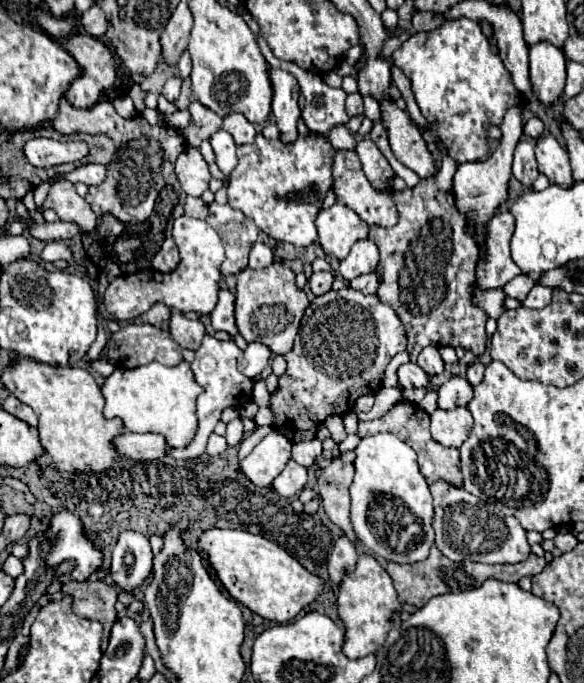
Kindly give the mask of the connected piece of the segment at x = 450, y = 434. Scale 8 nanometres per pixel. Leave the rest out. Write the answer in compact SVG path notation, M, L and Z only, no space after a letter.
M468 408L454 410L434 410L430 414L430 434L442 446L460 448L470 436L472 416Z

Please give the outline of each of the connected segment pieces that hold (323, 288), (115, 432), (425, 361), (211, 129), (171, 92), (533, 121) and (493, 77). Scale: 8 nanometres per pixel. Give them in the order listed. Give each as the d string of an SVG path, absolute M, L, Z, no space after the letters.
M314 272L310 278L308 278L308 284L310 284L310 290L314 296L320 296L324 292L328 292L332 288L332 272Z
M18 358L2 372L2 382L20 402L36 412L40 420L40 442L60 472L98 474L112 468L120 458L112 442L124 432L124 424L118 418L106 420L102 416L104 396L88 370L78 366L48 366L30 358Z
M426 346L426 348L418 354L418 366L420 366L426 374L430 374L430 376L442 374L442 372L444 372L444 362L442 362L442 358L440 358L438 348L436 348L436 346Z
M190 102L188 106L192 120L186 126L186 130L182 132L182 136L186 138L186 142L190 146L200 146L204 140L208 140L214 132L218 132L218 128L222 128L222 118L214 112L210 112L206 106L202 106L200 102Z
M170 78L168 82L166 82L166 86L164 86L164 98L168 100L168 102L174 102L176 98L178 98L178 94L180 94L180 86L182 86L182 80L180 78Z
M530 118L530 120L524 124L524 136L526 136L526 138L538 140L542 134L544 134L544 124L542 124L538 118Z
M468 18L446 20L436 30L412 34L392 54L392 62L410 80L416 104L420 106L426 120L434 122L434 128L436 128L440 140L444 142L444 146L448 148L448 154L458 164L484 160L488 156L488 150L490 150L488 126L490 124L500 126L500 122L502 122L508 108L518 106L520 110L524 110L526 104L528 104L528 100L514 88L514 82L510 80L510 72L506 72L500 56L492 50L490 40L482 32L480 24L474 22L474 20L468 20Z

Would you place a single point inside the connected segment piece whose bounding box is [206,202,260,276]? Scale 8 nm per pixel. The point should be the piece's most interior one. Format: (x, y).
(238, 234)

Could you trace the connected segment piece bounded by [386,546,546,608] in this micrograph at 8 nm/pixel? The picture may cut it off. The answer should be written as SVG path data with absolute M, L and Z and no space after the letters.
M434 546L430 556L422 562L414 562L414 564L396 564L396 562L388 562L386 572L390 574L396 590L398 590L398 598L404 604L414 604L418 608L422 608L430 598L440 596L440 594L448 594L448 592L462 592L462 590L472 590L472 588L480 588L488 578L496 578L502 582L518 582L524 576L536 576L538 572L542 572L542 568L546 566L544 558L538 558L536 554L530 554L524 562L518 564L480 564L480 562L460 562L454 564L450 562L446 556L442 556L442 552Z

